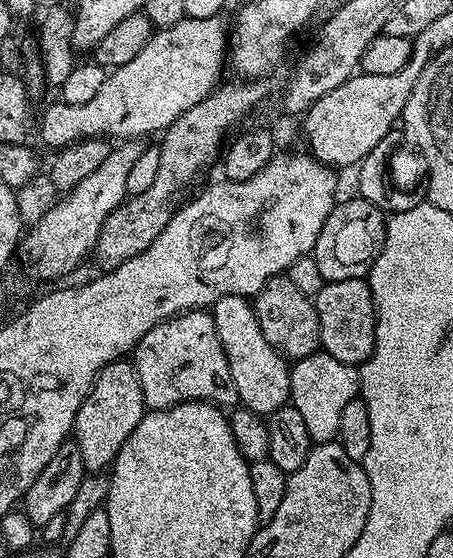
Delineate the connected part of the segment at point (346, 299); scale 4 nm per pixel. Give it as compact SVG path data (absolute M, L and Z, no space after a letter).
M342 279L329 281L318 291L315 297L318 323L320 324L320 343L323 352L342 359L347 365L361 366L374 351L374 327L376 326L376 308L373 293L367 280Z

